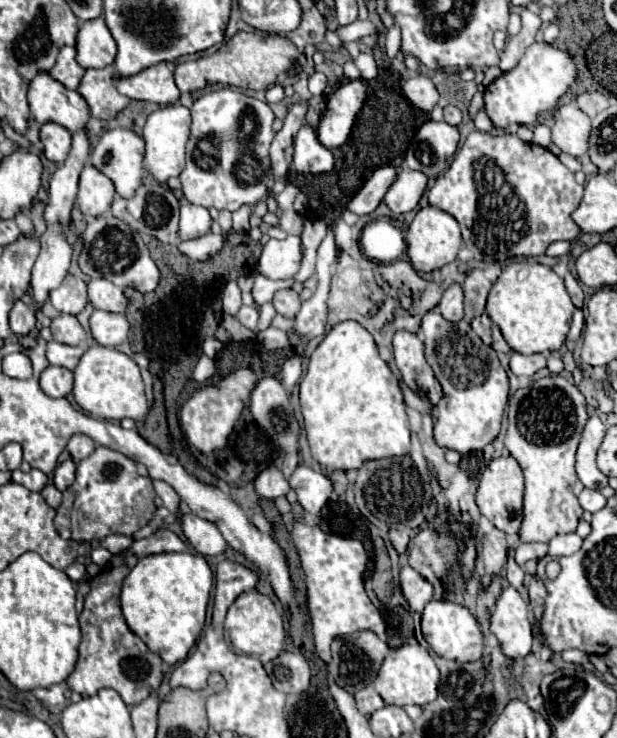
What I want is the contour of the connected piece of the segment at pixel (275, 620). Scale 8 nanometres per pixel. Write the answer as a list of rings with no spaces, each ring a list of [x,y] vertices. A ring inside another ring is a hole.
[[[248,591],[242,593],[234,605],[228,609],[226,615],[226,623],[224,629],[230,637],[232,647],[238,653],[246,653],[246,655],[254,655],[258,659],[262,659],[262,663],[276,659],[282,649],[284,649],[284,639],[286,639],[286,631],[284,631],[284,617],[282,613],[274,607],[272,599],[258,593],[258,591]]]

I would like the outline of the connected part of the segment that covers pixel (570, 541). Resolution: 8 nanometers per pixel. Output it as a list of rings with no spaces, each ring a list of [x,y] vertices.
[[[566,533],[566,535],[556,535],[548,543],[548,555],[552,557],[562,557],[562,555],[572,555],[582,547],[582,537],[576,533]]]

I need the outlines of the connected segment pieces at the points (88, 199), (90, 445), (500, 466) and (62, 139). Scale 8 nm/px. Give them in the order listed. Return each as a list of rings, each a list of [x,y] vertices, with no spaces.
[[[86,163],[80,175],[80,191],[76,199],[80,211],[86,217],[98,217],[108,211],[114,195],[114,183],[92,163]]]
[[[80,433],[68,441],[68,451],[76,463],[82,461],[86,455],[90,455],[94,451],[94,447],[96,447],[96,443],[88,435],[80,435]]]
[[[506,453],[502,457],[492,459],[488,463],[488,467],[484,469],[478,491],[476,491],[476,503],[482,511],[482,515],[486,515],[492,525],[496,525],[498,529],[502,529],[508,535],[516,535],[520,529],[520,523],[522,523],[522,491],[524,491],[522,469],[520,469],[518,461]]]
[[[44,123],[40,127],[40,139],[44,143],[44,155],[54,163],[64,163],[72,143],[70,131],[58,123]]]

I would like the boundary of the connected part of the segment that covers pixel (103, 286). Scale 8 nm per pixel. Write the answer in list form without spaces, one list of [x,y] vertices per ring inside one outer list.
[[[92,279],[88,283],[88,299],[96,309],[114,313],[124,313],[128,303],[122,293],[122,287],[110,283],[108,279]]]

